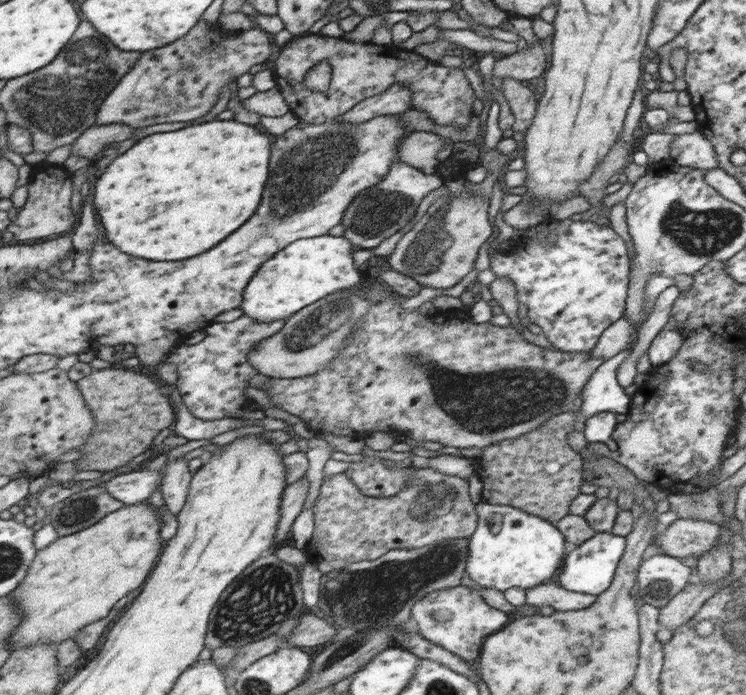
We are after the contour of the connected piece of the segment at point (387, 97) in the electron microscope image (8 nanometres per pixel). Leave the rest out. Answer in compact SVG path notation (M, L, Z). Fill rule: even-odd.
M401 83L391 84L378 95L367 97L351 107L345 115L335 119L345 124L363 124L382 115L399 115L410 108L412 92Z

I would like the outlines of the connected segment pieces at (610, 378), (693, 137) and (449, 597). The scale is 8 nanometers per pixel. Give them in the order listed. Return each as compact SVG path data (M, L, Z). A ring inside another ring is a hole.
M629 348L604 360L586 380L581 392L580 416L592 417L597 412L626 414L630 398L615 381L615 370L627 358Z
M697 130L676 136L670 144L668 156L679 165L690 166L702 172L718 166L712 144Z
M453 586L434 590L423 596L410 609L412 626L416 632L429 642L444 648L455 657L473 666L480 655L482 642L490 634L503 628L507 617L503 612L489 607L478 592L468 586Z

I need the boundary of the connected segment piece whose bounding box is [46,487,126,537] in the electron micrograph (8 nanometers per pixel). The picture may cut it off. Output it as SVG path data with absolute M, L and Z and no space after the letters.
M90 488L54 505L47 515L46 522L57 528L60 537L70 536L81 530L85 531L107 514L125 506L123 502L113 498L107 488Z

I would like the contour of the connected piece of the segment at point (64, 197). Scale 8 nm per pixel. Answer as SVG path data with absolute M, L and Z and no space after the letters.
M45 160L32 166L27 183L27 205L8 226L17 241L32 238L51 238L53 234L70 234L76 228L77 216L71 209L73 198L72 174L62 165L47 163Z

